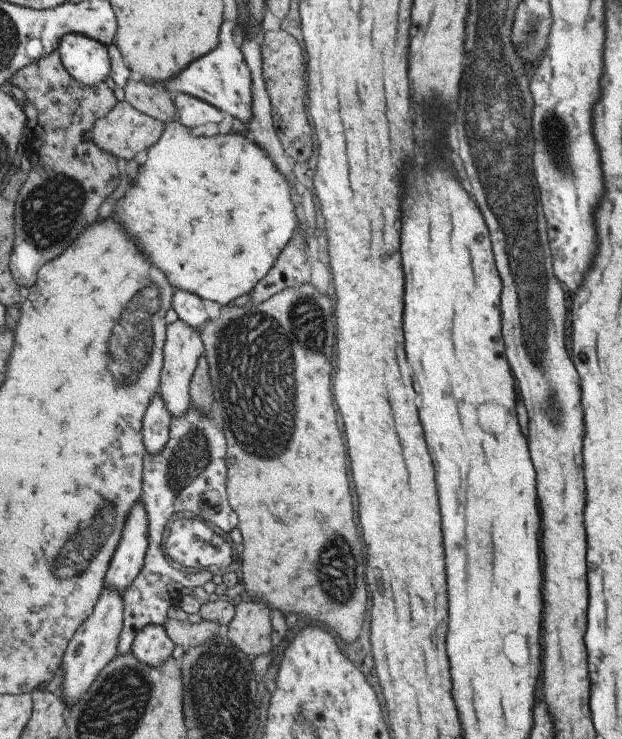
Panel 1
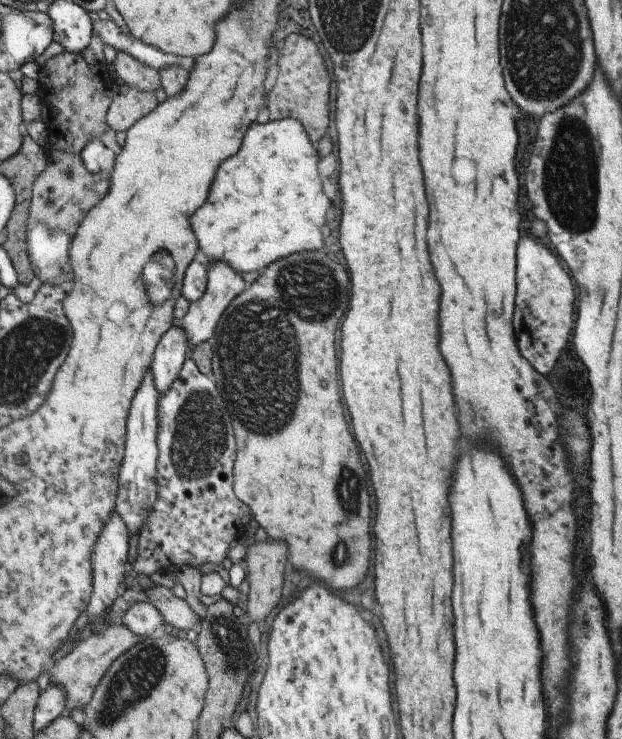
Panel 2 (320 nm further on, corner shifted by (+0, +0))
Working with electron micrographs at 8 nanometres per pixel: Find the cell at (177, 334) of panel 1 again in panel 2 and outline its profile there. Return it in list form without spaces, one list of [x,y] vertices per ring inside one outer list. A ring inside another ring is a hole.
[[[213,262],[209,266],[206,270],[206,286],[203,298],[191,303],[183,318],[174,319],[174,326],[183,328],[187,332],[187,336],[189,336],[189,350],[191,350],[191,353],[195,348],[201,346],[203,342],[210,340],[214,336],[217,331],[218,321],[225,314],[227,304],[230,304],[231,300],[234,300],[235,296],[238,296],[245,289],[245,286],[243,278],[239,274],[235,274],[227,264]]]

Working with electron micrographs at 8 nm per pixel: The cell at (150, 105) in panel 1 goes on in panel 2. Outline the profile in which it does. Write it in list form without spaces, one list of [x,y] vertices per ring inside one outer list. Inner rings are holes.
[[[123,52],[117,53],[114,63],[118,77],[131,88],[135,88],[139,92],[155,92],[162,87],[160,72],[141,64],[133,56],[127,56]]]

